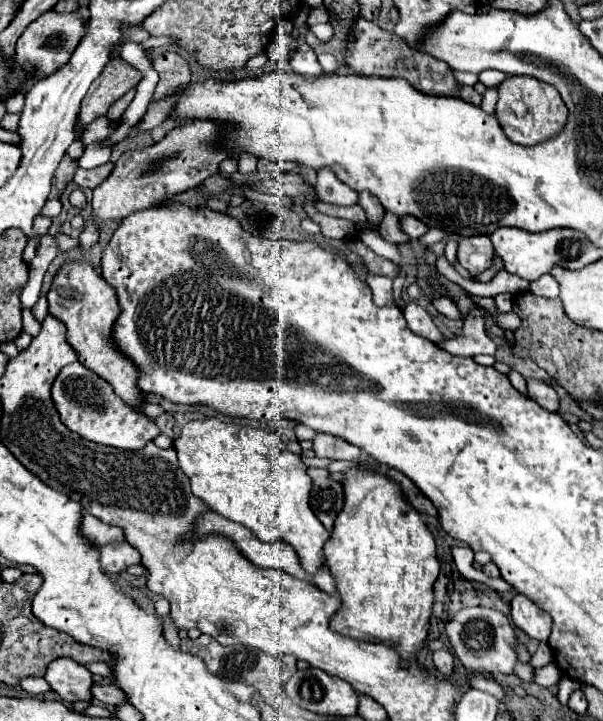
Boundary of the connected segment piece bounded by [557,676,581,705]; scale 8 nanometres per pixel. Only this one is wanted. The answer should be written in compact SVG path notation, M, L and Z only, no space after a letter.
M562 677L558 683L558 695L557 698L561 704L566 705L569 700L569 695L573 690L580 688L581 684L576 680L569 680L569 677Z

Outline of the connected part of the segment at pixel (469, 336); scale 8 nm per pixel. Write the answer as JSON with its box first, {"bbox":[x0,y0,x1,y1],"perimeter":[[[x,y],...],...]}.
{"bbox":[441,310,497,356],"perimeter":[[[473,310],[469,316],[465,316],[461,334],[455,336],[455,338],[451,338],[451,340],[445,340],[441,344],[441,348],[447,350],[449,354],[457,354],[457,356],[495,354],[497,346],[487,336],[485,326],[483,326],[483,316],[485,314],[487,314],[485,310]]]}

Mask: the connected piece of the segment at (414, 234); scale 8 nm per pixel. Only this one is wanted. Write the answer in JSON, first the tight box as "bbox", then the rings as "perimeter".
{"bbox":[403,216,429,238],"perimeter":[[[405,216],[403,218],[403,230],[411,236],[411,238],[421,238],[429,226],[427,224],[421,224],[421,220],[417,220],[415,216]]]}

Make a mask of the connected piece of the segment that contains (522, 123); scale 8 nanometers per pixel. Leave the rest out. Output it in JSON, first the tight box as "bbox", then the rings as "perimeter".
{"bbox":[495,76,567,146],"perimeter":[[[507,76],[499,86],[499,100],[497,100],[497,110],[495,116],[507,134],[509,140],[521,146],[533,146],[537,142],[549,140],[555,136],[567,122],[567,106],[561,100],[557,88],[539,82],[537,78],[531,76]]]}

